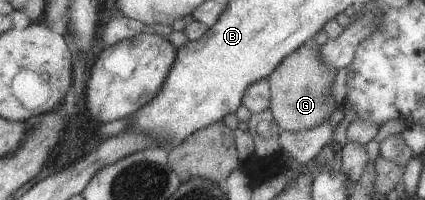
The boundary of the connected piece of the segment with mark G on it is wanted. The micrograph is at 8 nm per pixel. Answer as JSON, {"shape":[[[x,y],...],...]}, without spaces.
{"shape":[[[312,40],[287,54],[267,76],[269,82],[269,109],[283,131],[305,131],[328,119],[337,107],[332,96],[332,81],[337,71],[323,63],[319,46]]]}

